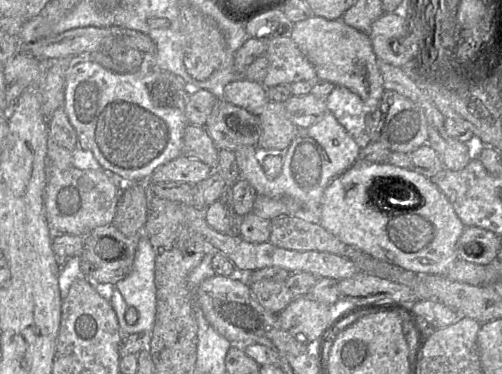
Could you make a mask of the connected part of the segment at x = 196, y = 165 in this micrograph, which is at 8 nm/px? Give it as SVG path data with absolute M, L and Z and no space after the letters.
M180 155L176 159L156 168L151 175L153 182L185 182L197 184L207 179L213 172L198 159Z

